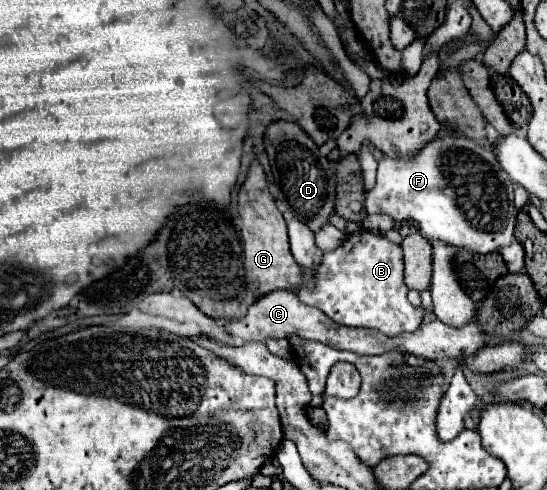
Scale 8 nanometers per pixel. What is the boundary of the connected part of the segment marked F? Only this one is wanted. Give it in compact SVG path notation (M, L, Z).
M445 130L437 134L431 142L427 142L421 150L417 150L413 156L391 158L383 154L381 166L377 170L375 188L365 198L365 212L387 214L395 220L395 224L403 220L413 220L417 222L419 232L429 242L441 240L459 248L473 250L477 254L495 252L515 240L513 228L517 210L513 206L513 182L509 180L507 172L503 172L491 150L485 150L475 140L463 134L455 136L447 134Z

